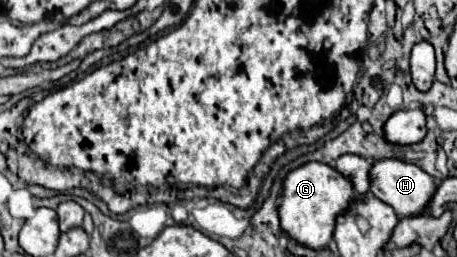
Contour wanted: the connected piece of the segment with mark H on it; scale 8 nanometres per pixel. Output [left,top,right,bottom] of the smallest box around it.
[370,158,436,216]

